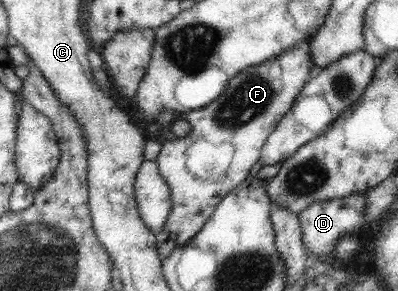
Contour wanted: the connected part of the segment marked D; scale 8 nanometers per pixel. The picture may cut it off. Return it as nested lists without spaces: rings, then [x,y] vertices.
[[[353,193],[341,198],[323,200],[310,204],[299,214],[302,243],[310,261],[332,260],[332,252],[336,249],[339,239],[345,235],[360,234],[368,226],[364,217],[366,196],[363,193]]]

